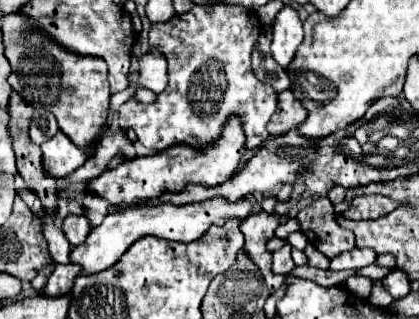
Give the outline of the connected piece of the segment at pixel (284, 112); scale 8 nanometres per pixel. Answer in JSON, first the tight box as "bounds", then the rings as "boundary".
{"bounds":[268,91,306,135],"boundary":[[[282,91],[278,109],[268,123],[268,133],[270,135],[288,133],[290,129],[296,129],[304,119],[306,119],[304,105],[292,95],[292,91]]]}

